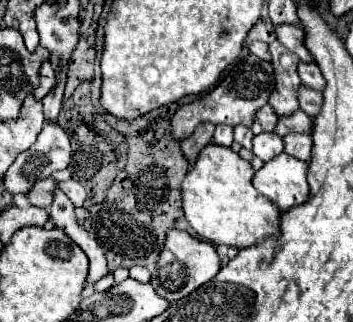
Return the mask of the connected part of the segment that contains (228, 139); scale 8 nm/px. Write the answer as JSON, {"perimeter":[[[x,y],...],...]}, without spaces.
{"perimeter":[[[216,126],[216,132],[214,132],[214,142],[220,144],[220,146],[230,146],[234,140],[232,140],[232,126]]]}

